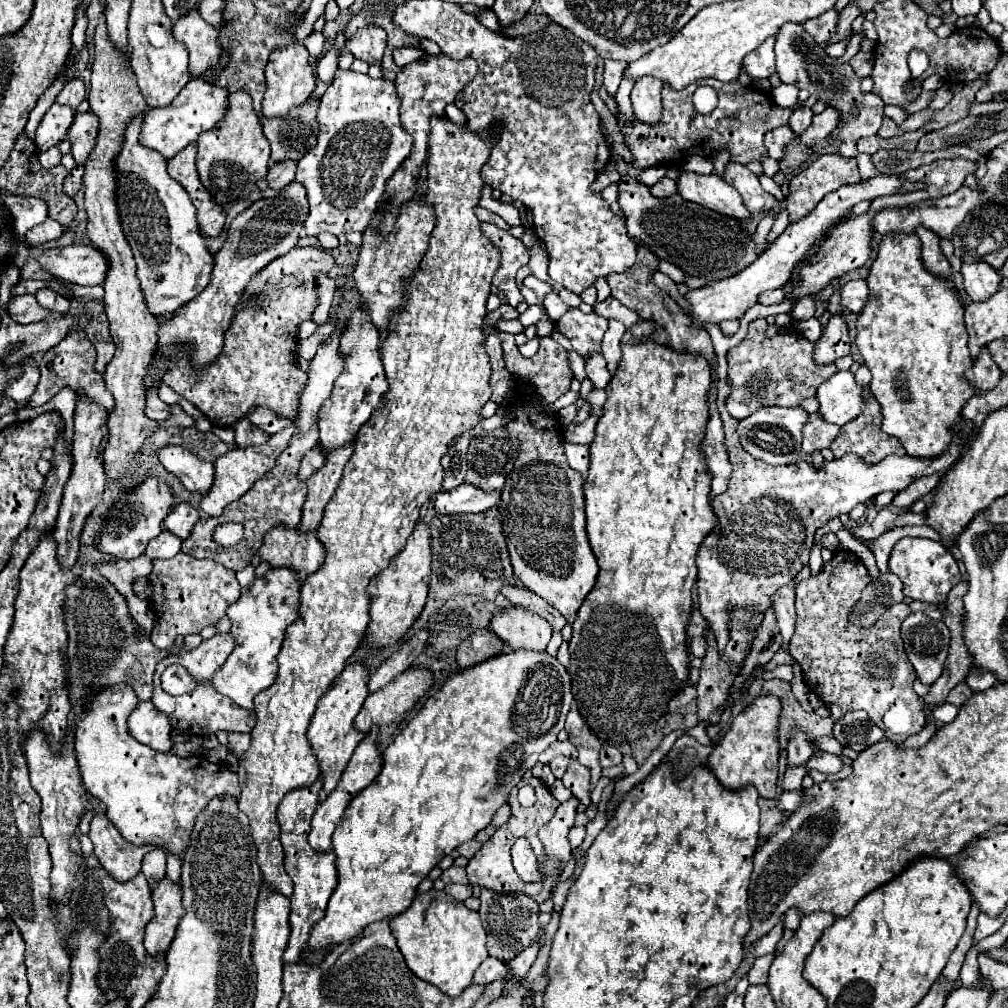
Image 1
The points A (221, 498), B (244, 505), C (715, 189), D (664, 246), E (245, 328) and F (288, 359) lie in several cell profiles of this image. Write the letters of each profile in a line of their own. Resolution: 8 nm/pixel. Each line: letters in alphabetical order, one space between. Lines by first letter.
A
B
C
D
E F

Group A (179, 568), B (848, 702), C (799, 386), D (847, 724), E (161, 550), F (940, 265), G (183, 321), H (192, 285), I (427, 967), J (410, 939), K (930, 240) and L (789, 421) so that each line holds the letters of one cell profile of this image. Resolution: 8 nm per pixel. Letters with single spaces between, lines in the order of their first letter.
A
B
C
D
E
F K
G
H
I J
L

